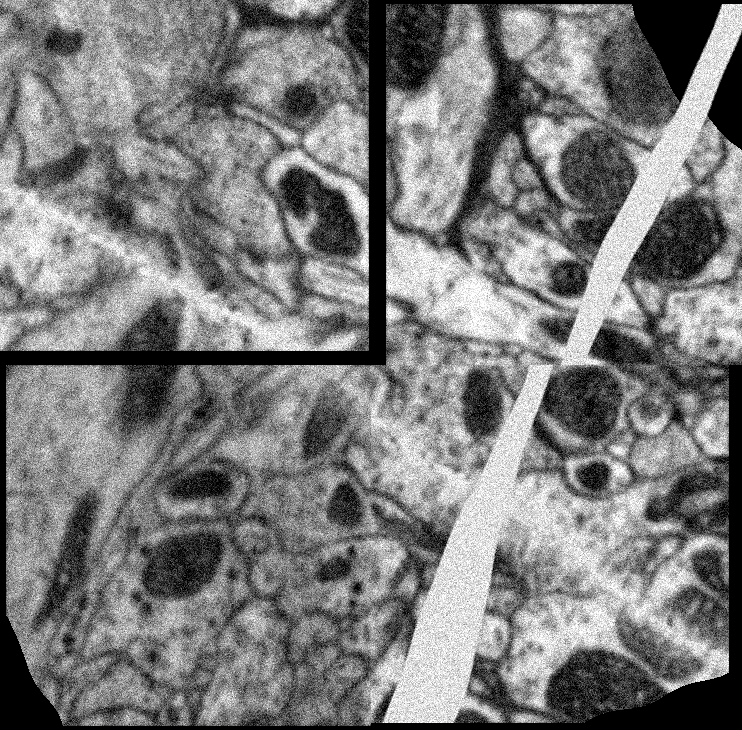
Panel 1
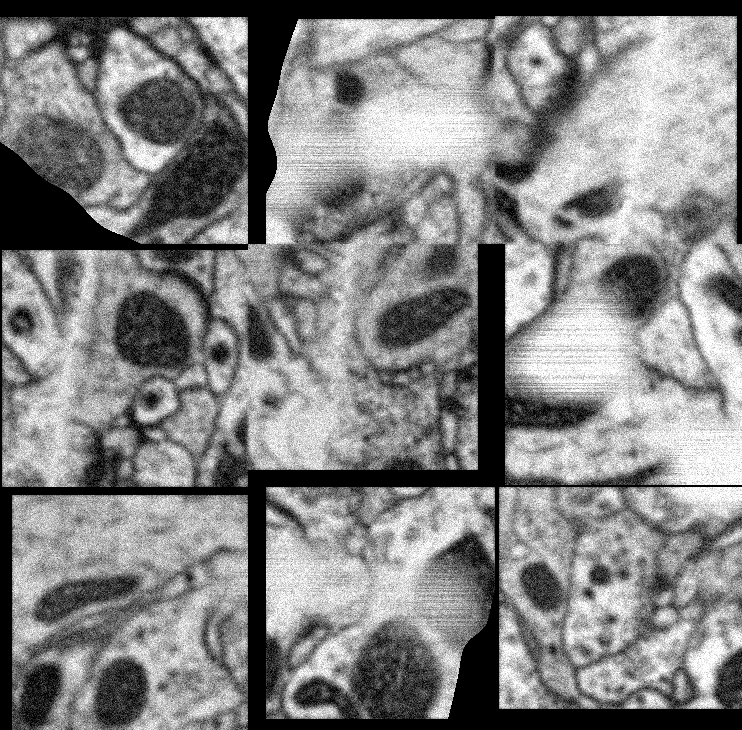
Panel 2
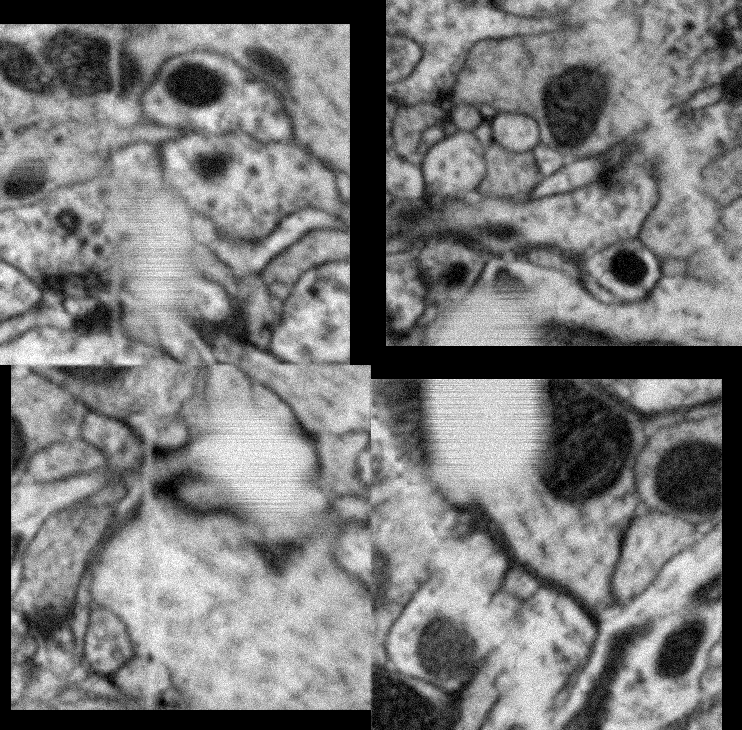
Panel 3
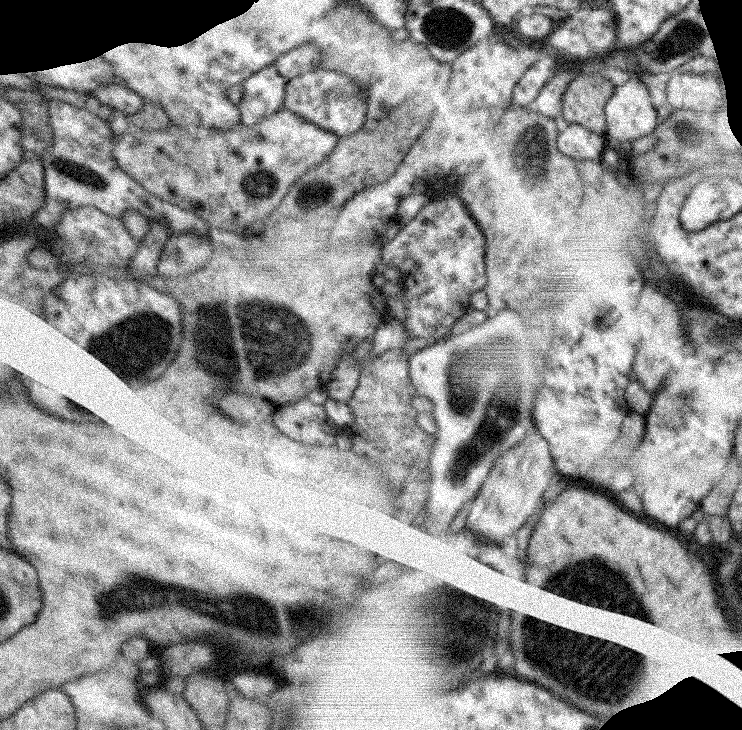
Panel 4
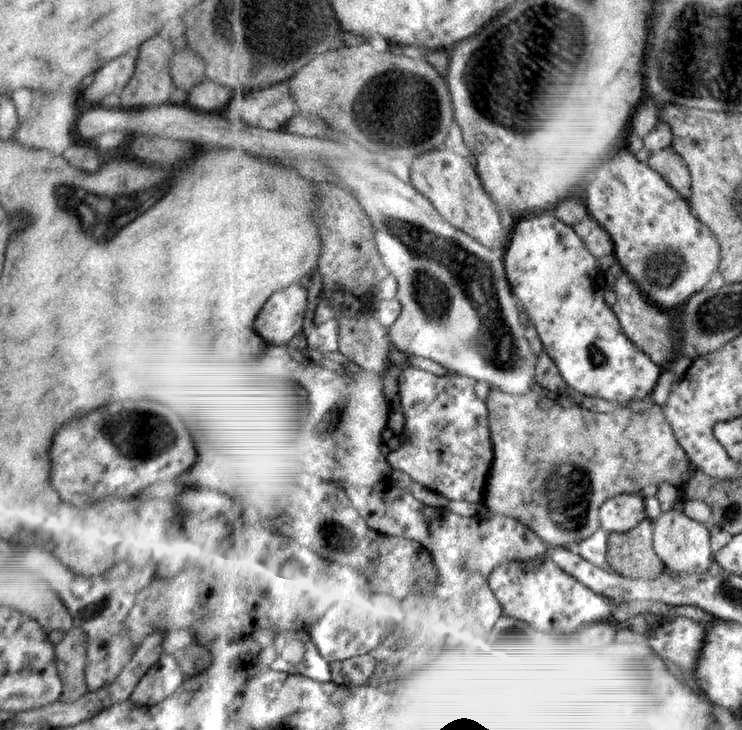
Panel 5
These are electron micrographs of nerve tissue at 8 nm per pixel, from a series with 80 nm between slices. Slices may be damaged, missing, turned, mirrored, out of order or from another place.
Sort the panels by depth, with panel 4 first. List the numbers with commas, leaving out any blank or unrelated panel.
4, 5, 3, 2, 1

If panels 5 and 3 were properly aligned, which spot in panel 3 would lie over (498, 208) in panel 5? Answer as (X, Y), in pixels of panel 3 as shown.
(597, 577)

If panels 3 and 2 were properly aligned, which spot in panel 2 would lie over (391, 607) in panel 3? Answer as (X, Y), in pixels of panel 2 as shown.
(100, 149)

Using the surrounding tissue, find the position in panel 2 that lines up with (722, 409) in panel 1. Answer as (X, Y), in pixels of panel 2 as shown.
(146, 470)

